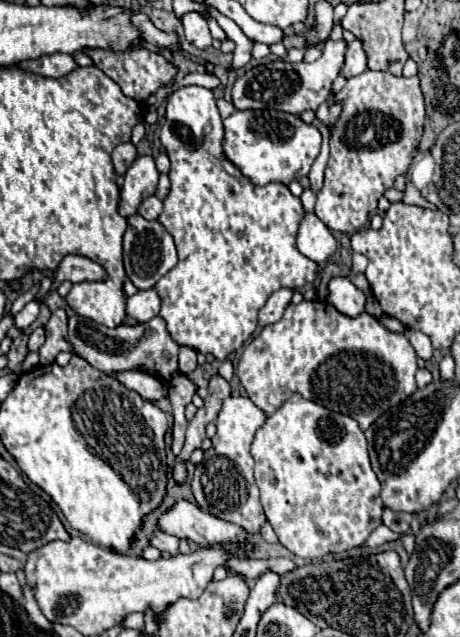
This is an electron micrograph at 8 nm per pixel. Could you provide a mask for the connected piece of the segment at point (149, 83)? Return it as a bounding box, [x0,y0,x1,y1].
[83,47,177,103]

